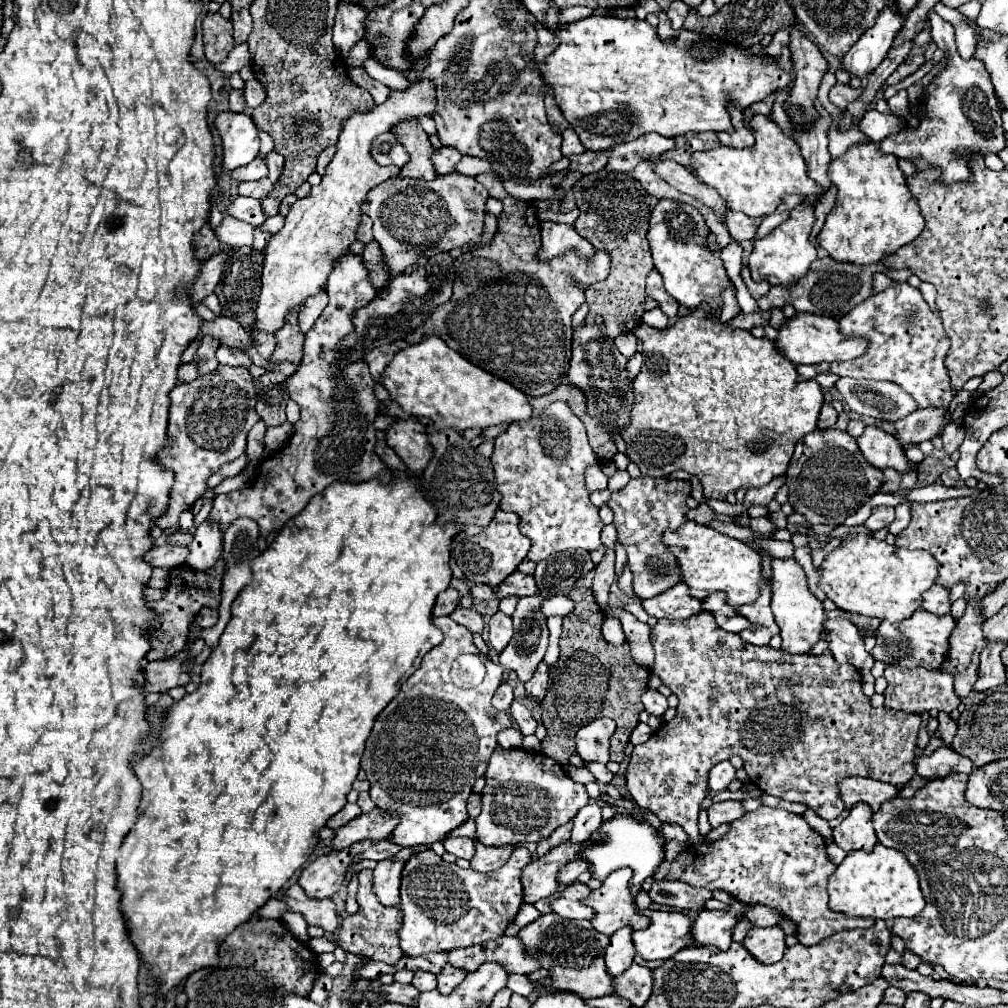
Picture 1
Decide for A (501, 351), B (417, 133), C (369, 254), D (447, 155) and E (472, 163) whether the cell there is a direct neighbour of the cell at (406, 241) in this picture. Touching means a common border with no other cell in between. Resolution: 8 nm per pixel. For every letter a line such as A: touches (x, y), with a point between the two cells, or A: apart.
A: touches (482, 186)
B: touches (418, 178)
C: touches (383, 256)
D: touches (446, 173)
E: touches (465, 174)

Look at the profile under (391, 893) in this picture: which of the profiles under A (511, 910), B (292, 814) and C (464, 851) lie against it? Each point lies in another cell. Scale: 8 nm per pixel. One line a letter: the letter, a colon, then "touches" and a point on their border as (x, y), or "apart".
A: touches (400, 883)
B: apart
C: apart

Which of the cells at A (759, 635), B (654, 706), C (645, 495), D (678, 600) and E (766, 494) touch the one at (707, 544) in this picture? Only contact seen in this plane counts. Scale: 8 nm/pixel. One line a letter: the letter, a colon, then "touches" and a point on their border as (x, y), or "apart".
A: touches (754, 599)
B: apart
C: touches (672, 554)
D: touches (689, 591)
E: apart

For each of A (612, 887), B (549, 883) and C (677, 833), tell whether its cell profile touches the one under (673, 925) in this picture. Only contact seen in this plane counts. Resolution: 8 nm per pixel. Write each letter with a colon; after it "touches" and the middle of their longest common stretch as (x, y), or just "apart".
A: touches (648, 923)
B: apart
C: apart

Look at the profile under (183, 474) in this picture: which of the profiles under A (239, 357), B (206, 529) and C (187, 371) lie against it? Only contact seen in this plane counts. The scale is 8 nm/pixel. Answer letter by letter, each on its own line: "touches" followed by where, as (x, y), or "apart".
A: touches (234, 365)
B: apart
C: touches (187, 382)

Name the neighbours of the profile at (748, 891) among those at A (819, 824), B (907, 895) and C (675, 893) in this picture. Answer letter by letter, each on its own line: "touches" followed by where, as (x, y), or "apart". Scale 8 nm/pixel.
A: touches (812, 829)
B: touches (835, 910)
C: touches (685, 882)

